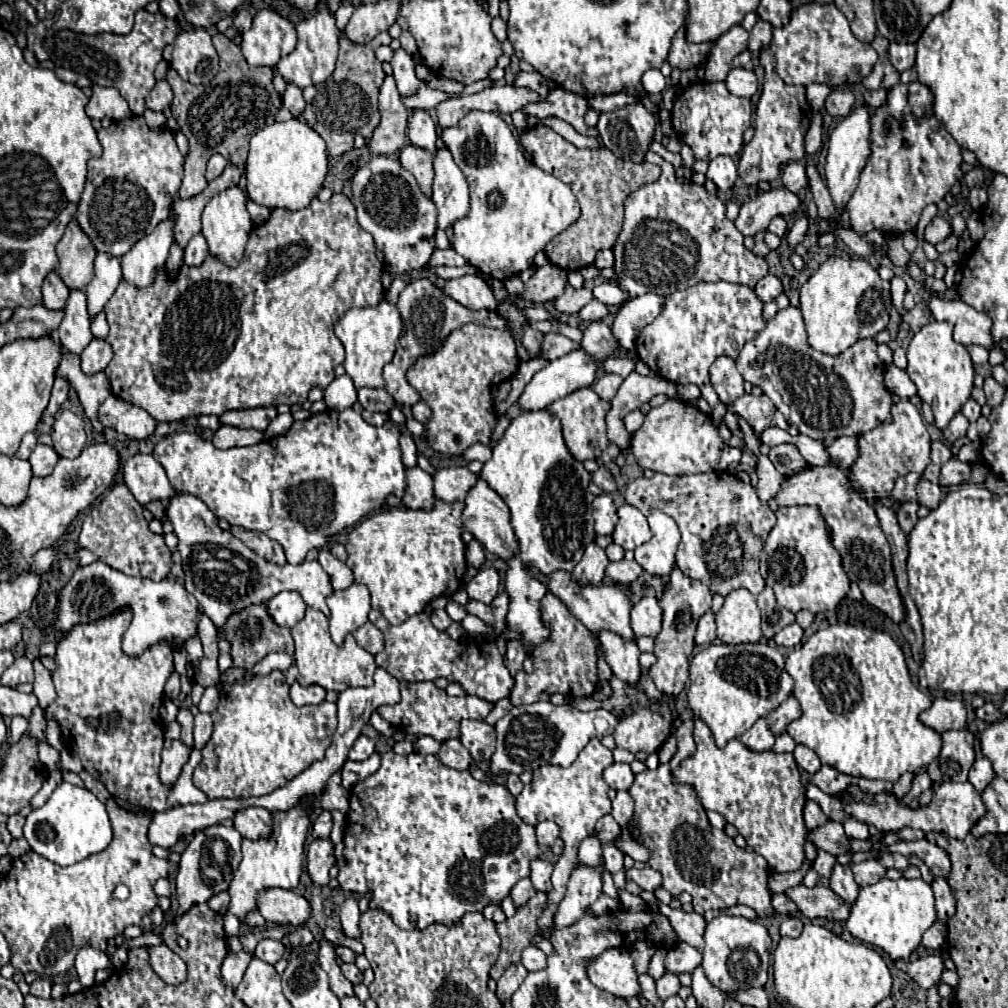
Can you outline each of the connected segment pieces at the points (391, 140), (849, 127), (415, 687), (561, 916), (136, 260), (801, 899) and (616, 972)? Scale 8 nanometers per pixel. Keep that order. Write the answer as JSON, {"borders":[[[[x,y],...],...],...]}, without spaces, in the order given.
{"borders":[[[[394,77],[384,79],[378,107],[382,119],[368,145],[370,151],[376,155],[392,155],[398,149],[402,149],[406,141],[406,123],[408,123],[408,111],[400,101],[400,93],[396,89]]],[[[862,105],[854,109],[830,135],[830,145],[828,145],[828,157],[826,157],[826,179],[828,179],[828,191],[832,195],[832,201],[838,211],[842,211],[854,193],[858,185],[858,175],[866,167],[872,149],[870,149],[870,119],[874,115],[874,107]]],[[[402,681],[400,693],[402,693],[402,701],[396,705],[380,707],[378,709],[380,717],[408,735],[416,735],[416,737],[428,735],[438,743],[444,743],[448,739],[458,739],[462,719],[486,719],[488,713],[494,709],[494,703],[478,697],[450,697],[444,689],[436,687],[434,681],[420,681],[420,683]]],[[[604,861],[602,869],[590,867],[590,865],[578,865],[568,881],[568,893],[558,907],[558,915],[554,919],[554,925],[566,927],[578,921],[578,917],[584,915],[584,909],[590,907],[600,895],[602,895],[602,873],[606,871]]],[[[170,209],[168,219],[160,221],[154,231],[132,245],[128,253],[122,255],[122,277],[130,285],[146,287],[154,281],[158,269],[164,267],[168,251],[174,243],[174,223],[176,215]]],[[[792,887],[786,895],[798,905],[800,913],[808,919],[824,917],[834,921],[846,921],[850,917],[850,903],[846,903],[840,895],[836,895],[830,887]]],[[[608,949],[590,963],[590,981],[620,999],[640,997],[642,987],[638,983],[638,973],[634,969],[634,959],[628,949]]]]}

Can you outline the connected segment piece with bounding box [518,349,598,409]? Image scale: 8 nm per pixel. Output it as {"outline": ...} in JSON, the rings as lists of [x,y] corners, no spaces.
{"outline":[[[574,349],[574,351],[566,353],[564,357],[560,357],[556,361],[550,361],[544,369],[540,369],[532,377],[532,381],[526,385],[518,403],[520,403],[522,409],[546,409],[558,397],[566,397],[574,389],[592,385],[594,379],[596,379],[596,373],[598,373],[598,365],[594,363],[594,359],[584,349]]]}

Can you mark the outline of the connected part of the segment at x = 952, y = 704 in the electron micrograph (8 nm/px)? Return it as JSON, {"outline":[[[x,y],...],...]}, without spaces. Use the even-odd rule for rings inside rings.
{"outline":[[[938,697],[934,699],[932,707],[920,715],[920,721],[938,733],[944,733],[950,729],[964,729],[966,727],[966,707],[960,699]]]}

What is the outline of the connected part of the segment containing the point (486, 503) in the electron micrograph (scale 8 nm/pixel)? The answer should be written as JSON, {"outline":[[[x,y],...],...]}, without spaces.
{"outline":[[[478,479],[478,483],[470,489],[464,503],[466,503],[466,507],[462,511],[464,527],[480,541],[480,545],[484,549],[498,555],[504,561],[518,555],[520,549],[518,549],[518,541],[514,537],[514,529],[510,525],[510,509],[506,509],[506,503],[502,501],[502,497],[498,497],[498,493],[494,493],[482,479]]]}

